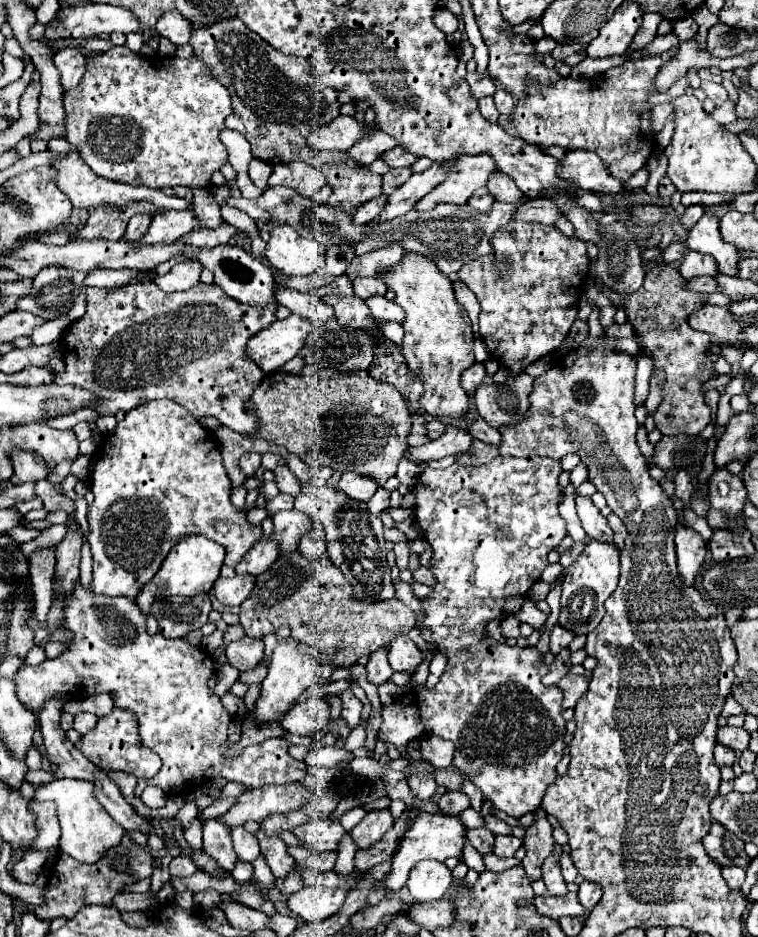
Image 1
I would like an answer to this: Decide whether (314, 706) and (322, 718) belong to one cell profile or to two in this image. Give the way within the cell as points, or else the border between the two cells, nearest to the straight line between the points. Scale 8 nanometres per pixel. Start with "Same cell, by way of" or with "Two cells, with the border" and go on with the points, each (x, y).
Same cell, by way of (321, 713)

